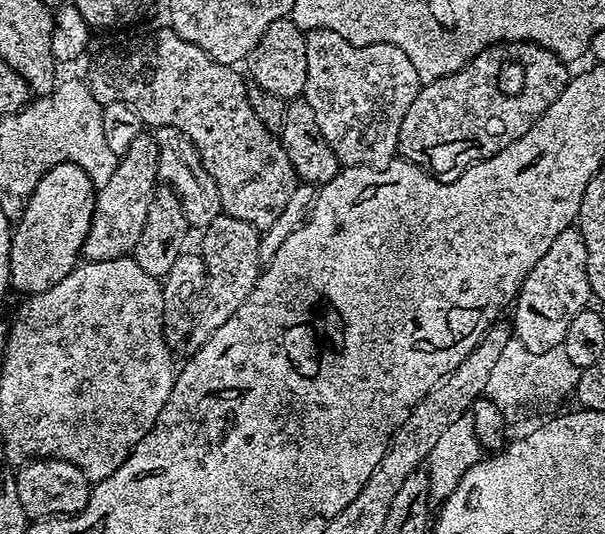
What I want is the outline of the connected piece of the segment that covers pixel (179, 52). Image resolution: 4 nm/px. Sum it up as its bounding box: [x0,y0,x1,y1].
[87,27,299,231]

